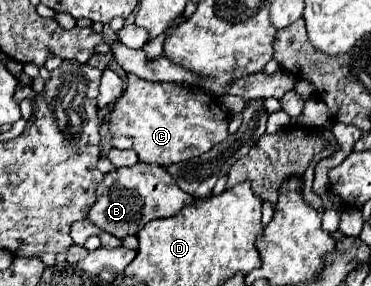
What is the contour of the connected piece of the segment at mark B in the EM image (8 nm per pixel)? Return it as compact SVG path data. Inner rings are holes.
M136 163L126 169L112 169L104 175L104 181L96 189L96 203L92 205L88 219L98 225L102 231L124 239L126 235L136 235L144 223L160 217L176 215L184 205L190 205L194 199L180 191L162 165Z

